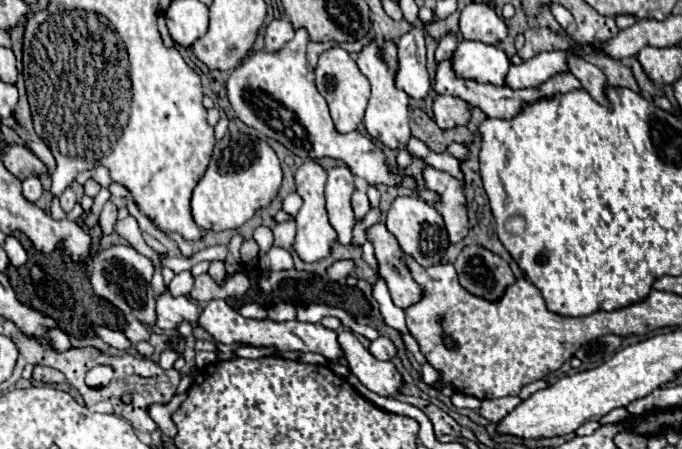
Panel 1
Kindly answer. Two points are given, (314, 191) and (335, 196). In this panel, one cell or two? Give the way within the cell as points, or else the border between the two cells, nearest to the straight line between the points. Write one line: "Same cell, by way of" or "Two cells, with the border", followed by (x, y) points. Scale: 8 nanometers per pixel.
Two cells, with the border (328, 169), (328, 182), (325, 190), (326, 209), (328, 212), (330, 223), (332, 224), (332, 227), (334, 227), (334, 229), (336, 230), (337, 241)

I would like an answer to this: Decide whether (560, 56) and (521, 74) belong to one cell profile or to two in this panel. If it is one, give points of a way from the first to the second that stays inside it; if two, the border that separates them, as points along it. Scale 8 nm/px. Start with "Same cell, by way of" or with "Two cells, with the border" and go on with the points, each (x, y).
Same cell, by way of (540, 64)

